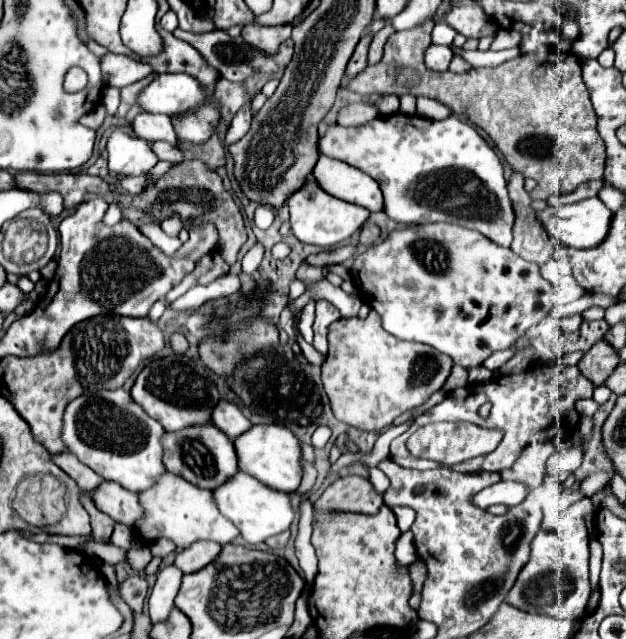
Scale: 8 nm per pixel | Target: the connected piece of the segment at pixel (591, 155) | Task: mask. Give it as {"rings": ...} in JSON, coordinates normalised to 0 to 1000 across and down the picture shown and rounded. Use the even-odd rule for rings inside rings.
{"rings":[[[655,45],[655,49],[636,49],[620,61],[620,70],[613,74],[613,89],[607,99],[585,105],[572,121],[556,127],[556,139],[575,149],[661,149],[661,152],[687,152],[696,155],[709,164],[716,164],[728,180],[748,183],[754,192],[770,199],[796,236],[808,246],[815,255],[818,268],[850,277],[859,290],[847,299],[850,311],[879,311],[885,305],[898,302],[914,302],[923,290],[946,283],[946,280],[962,280],[965,268],[965,221],[952,202],[952,177],[939,152],[939,139],[930,127],[930,95],[917,83],[895,83],[895,102],[891,99],[875,99],[875,95],[891,95],[891,83],[875,86],[869,99],[856,99],[853,83],[827,86],[796,105],[767,105],[767,108],[751,108],[738,117],[712,111],[712,114],[696,114],[681,108],[674,89],[677,80],[684,77],[687,67],[687,49],[690,45]]]}

